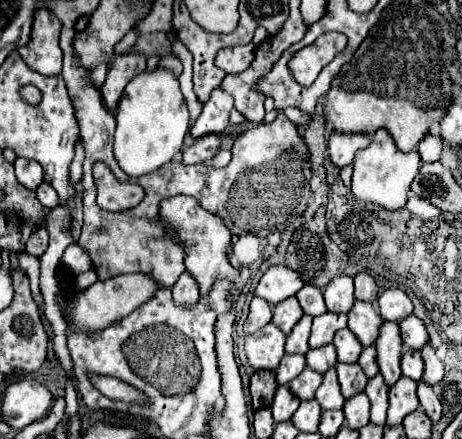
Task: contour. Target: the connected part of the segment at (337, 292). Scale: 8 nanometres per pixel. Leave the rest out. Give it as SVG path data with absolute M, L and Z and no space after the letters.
M337 276L327 288L325 288L325 304L329 312L335 314L347 314L353 306L353 278L349 276Z

